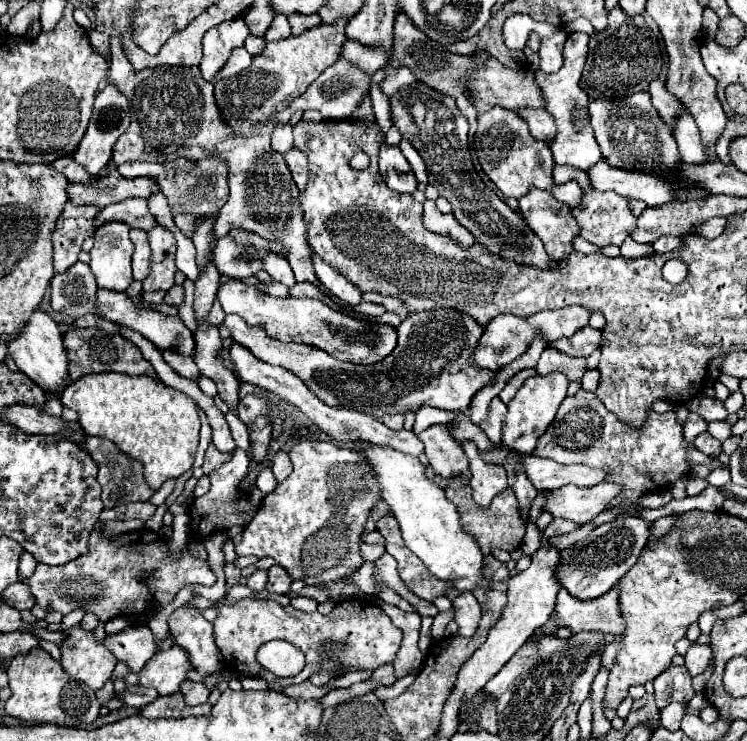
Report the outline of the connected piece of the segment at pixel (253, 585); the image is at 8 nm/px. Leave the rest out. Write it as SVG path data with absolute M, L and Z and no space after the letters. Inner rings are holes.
M256 571L247 578L247 586L253 591L261 591L263 585L267 583L267 571Z

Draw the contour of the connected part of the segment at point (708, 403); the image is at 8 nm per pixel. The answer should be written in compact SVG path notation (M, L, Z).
M703 397L699 401L697 411L705 421L717 421L717 419L725 419L729 415L725 405L723 405L723 401L719 401L715 397Z

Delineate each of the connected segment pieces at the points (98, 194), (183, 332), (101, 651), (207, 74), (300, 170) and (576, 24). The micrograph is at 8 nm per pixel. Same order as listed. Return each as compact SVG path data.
M109 171L109 175L101 177L101 181L95 181L95 185L69 185L67 193L69 199L77 205L99 205L101 209L129 199L129 197L143 197L147 199L153 191L157 191L159 185L153 177L135 177L125 179L117 175L117 171Z
M97 287L97 297L95 297L95 313L103 319L109 319L117 325L129 327L137 333L141 333L143 337L147 337L159 351L163 349L177 349L183 355L191 355L193 353L193 333L183 325L183 321L179 317L169 317L163 313L157 313L153 309L139 309L133 305L133 301L127 297L127 293L123 291L111 291L111 289L103 289Z
M77 623L71 629L63 629L65 641L61 645L63 669L79 681L85 681L93 691L101 689L115 667L115 657L97 639L95 631L87 631Z
M243 19L227 21L217 25L203 37L203 61L199 65L201 75L205 81L211 81L227 63L231 51L241 47L249 35L249 27Z
M293 147L291 151L287 151L285 153L285 161L287 161L287 165L289 165L289 171L291 171L291 175L293 175L293 179L295 179L295 183L297 183L297 189L305 189L305 185L307 185L307 179L309 179L309 167L307 167L307 155L301 151L301 149L297 149L297 147Z
M579 17L579 19L571 21L571 23L567 23L567 31L569 31L569 33L573 33L573 31L583 31L583 33L591 35L591 33L593 33L593 25L591 25L587 19Z

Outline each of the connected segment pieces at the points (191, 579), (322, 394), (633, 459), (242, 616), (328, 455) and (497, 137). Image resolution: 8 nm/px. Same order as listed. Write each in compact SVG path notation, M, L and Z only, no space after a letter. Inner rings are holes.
M101 521L99 525L95 525L95 533L91 533L87 555L61 567L49 567L39 563L35 569L35 575L25 581L31 587L41 607L61 611L63 615L67 615L77 607L83 607L85 611L95 613L101 623L105 623L115 615L151 611L155 607L153 593L159 589L175 595L185 585L201 584L211 587L216 582L215 573L209 569L209 565L205 565L199 559L193 559L187 553L187 549L183 551L181 561L175 561L175 563L167 561L165 559L167 543L153 531L125 533L113 539L103 539L99 535L99 527L101 527Z
M437 309L431 313L412 313L409 314L397 328L397 347L379 363L375 365L351 365L351 363L341 363L329 353L309 347L309 345L299 345L299 343L283 343L267 337L263 327L251 327L245 325L239 315L227 315L223 319L223 325L231 329L231 337L237 343L243 343L257 359L263 359L273 365L281 365L301 377L305 385L325 403L331 407L345 407L345 409L355 409L365 415L371 415L375 419L381 419L385 413L407 413L407 411L417 411L423 405L445 409L445 411L459 411L467 409L475 393L495 381L499 371L489 371L475 367L473 363L473 353L479 345L482 328L472 317L467 317L463 313L457 313L453 309Z
M579 391L577 395L563 399L555 419L539 437L533 455L557 463L583 463L589 467L607 465L611 473L609 481L619 483L623 487L623 499L629 499L633 505L639 505L637 499L641 495L669 489L669 485L691 465L703 463L711 469L721 467L719 459L703 455L683 439L683 427L677 423L673 411L663 415L651 411L647 425L643 429L633 429L607 411L591 391Z
M241 599L233 605L217 605L219 617L213 623L215 645L223 659L231 661L231 667L239 673L249 673L251 677L261 677L265 681L279 681L281 685L303 683L317 671L337 671L347 673L355 669L377 669L383 663L391 663L399 651L401 631L391 623L391 619L381 611L379 605L367 599L343 599L335 605L331 615L303 613L291 605L283 607L275 601L263 599ZM273 639L283 639L305 653L305 669L295 679L283 679L269 673L257 661L257 649Z
M301 439L289 455L293 473L285 481L277 483L275 491L263 497L253 521L243 529L243 539L235 545L235 553L271 557L291 575L293 581L301 579L305 585L341 581L365 563L361 555L365 523L369 519L369 511L381 499L377 479L369 475L373 467L357 449L343 449L329 441Z
M495 105L493 109L479 115L479 129L475 133L473 147L485 175L497 185L497 189L505 197L517 199L525 195L531 187L547 191L551 189L553 165L555 165L551 149L543 145L543 141L535 141L527 129L527 123L509 109Z

